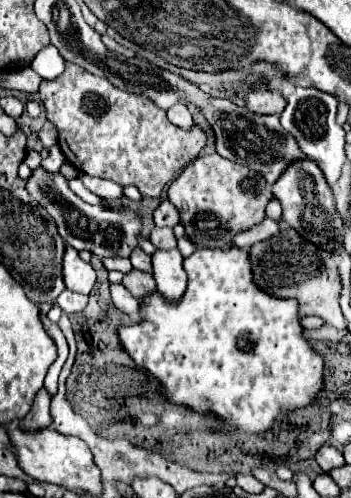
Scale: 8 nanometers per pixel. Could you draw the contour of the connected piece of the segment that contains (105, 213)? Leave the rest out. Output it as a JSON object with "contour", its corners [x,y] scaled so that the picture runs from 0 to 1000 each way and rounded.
{"contour":[[[120,333],[91,341],[91,353],[74,361],[74,382],[85,394],[137,422],[137,430],[154,438],[165,454],[165,470],[177,482],[217,498],[217,502],[256,502],[262,510],[291,514],[370,514],[376,498],[393,494],[387,474],[399,470],[399,442],[393,434],[353,418],[353,422],[325,422],[325,418],[296,418],[296,414],[256,414],[234,406],[205,378],[194,373],[194,361],[182,349],[160,345],[131,345]]]}

